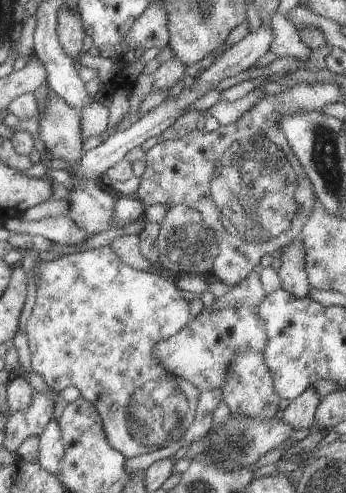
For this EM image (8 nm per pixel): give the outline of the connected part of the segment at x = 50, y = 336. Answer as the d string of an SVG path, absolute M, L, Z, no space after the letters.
M110 245L64 254L49 262L38 260L38 263L40 285L26 330L31 371L58 393L68 386L78 388L80 397L99 411L110 445L126 459L179 441L195 418L201 390L194 389L195 385L188 389L188 383L182 378L171 377L157 360L155 345L172 337L194 318L182 292L158 273L126 265Z

